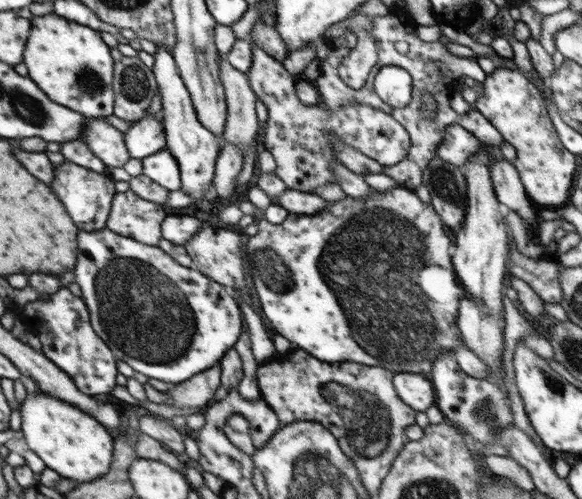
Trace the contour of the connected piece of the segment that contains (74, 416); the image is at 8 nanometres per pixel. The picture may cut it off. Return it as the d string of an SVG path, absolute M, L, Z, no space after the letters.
M41 391L27 394L23 404L19 405L24 438L47 468L79 483L94 481L110 472L114 460L113 438L101 424L97 424L98 419L87 416L74 403L63 402L61 398Z

